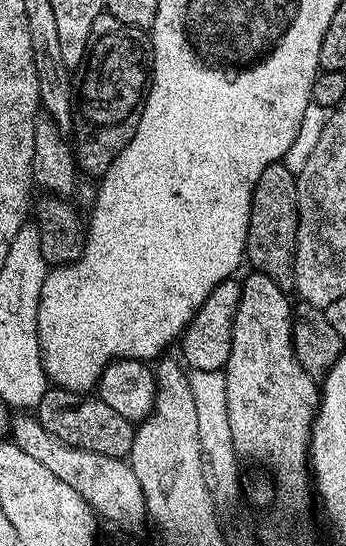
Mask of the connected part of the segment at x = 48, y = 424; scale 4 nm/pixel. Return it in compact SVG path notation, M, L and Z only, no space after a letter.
M50 387L36 405L34 416L42 423L42 427L46 427L46 431L50 431L50 435L54 435L54 439L62 439L62 443L82 451L94 451L98 455L124 459L134 443L136 425L122 419L114 407L106 407L106 403L102 403L96 395L71 393Z

